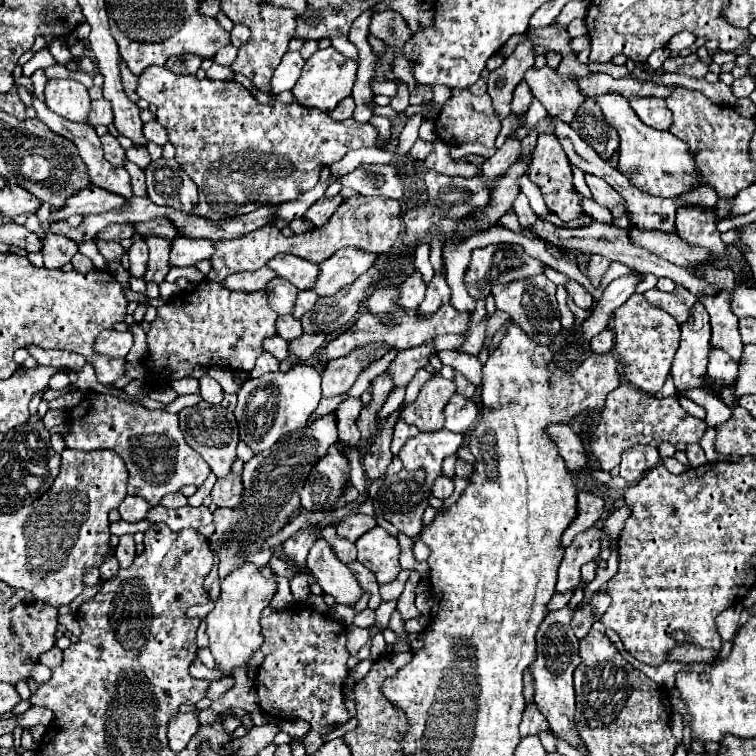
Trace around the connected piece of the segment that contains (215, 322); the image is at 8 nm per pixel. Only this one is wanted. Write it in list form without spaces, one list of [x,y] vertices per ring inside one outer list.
[[[200,282],[196,290],[182,292],[184,296],[178,296],[170,302],[166,302],[160,310],[156,320],[152,322],[152,328],[148,332],[148,368],[150,368],[150,384],[158,386],[162,382],[168,382],[172,378],[190,376],[192,368],[196,366],[224,366],[230,370],[252,370],[256,358],[264,352],[262,340],[266,336],[276,334],[276,318],[278,314],[268,306],[268,296],[264,290],[246,294],[246,292],[230,292],[222,288],[216,282]]]

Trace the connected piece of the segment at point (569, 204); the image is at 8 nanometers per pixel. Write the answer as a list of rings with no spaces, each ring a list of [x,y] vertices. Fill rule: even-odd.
[[[538,134],[538,144],[532,152],[530,158],[530,180],[542,190],[544,194],[544,202],[550,208],[550,212],[554,212],[562,222],[570,222],[572,218],[582,214],[580,208],[580,198],[574,194],[574,184],[572,184],[572,168],[568,164],[568,158],[562,150],[562,146],[558,144],[554,134]]]

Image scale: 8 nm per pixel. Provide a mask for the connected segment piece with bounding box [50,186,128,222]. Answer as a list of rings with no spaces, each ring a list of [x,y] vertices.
[[[88,186],[86,190],[78,192],[76,196],[68,198],[64,208],[60,212],[54,212],[50,216],[52,222],[56,220],[66,220],[72,214],[80,214],[80,216],[88,216],[88,214],[104,214],[104,212],[112,212],[112,210],[120,210],[128,200],[124,200],[124,196],[116,196],[112,192],[104,192],[104,188],[96,188],[96,186]]]

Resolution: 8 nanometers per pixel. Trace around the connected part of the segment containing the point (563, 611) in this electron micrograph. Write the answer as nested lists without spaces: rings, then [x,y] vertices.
[[[566,604],[560,610],[548,612],[544,622],[540,624],[540,630],[536,634],[536,660],[530,664],[530,674],[534,680],[534,702],[538,710],[544,714],[544,718],[550,722],[552,732],[556,732],[560,738],[564,738],[570,746],[578,744],[578,732],[574,726],[574,686],[572,686],[572,674],[576,666],[580,664],[578,654],[578,640],[572,632],[572,612],[574,608]]]

